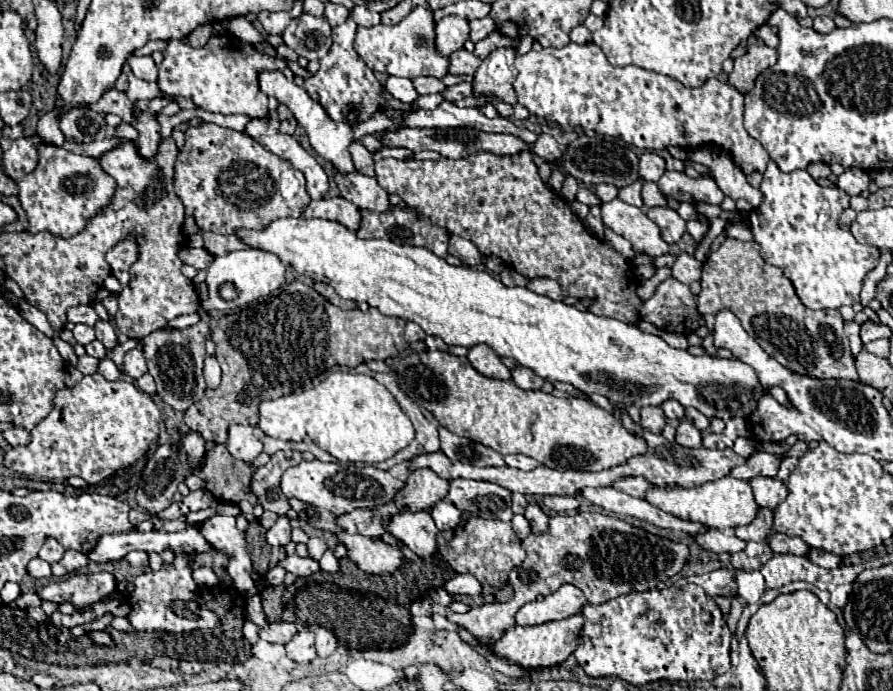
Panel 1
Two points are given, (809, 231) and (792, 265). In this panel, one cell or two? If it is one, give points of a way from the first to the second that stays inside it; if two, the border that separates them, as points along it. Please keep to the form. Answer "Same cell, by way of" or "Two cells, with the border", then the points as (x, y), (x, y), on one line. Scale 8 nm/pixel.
Same cell, by way of (816, 259)

